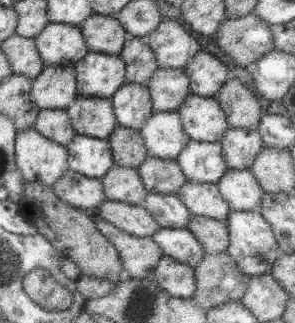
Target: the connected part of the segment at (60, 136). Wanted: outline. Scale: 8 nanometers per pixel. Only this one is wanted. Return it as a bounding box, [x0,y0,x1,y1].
[34,109,75,146]

